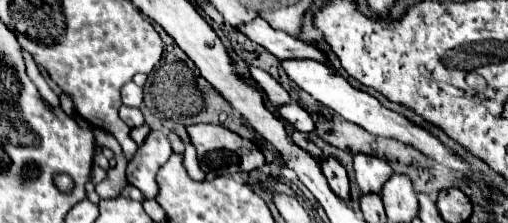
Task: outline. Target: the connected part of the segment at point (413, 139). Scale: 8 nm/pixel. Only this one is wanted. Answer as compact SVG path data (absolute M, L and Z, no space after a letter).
M283 60L281 64L283 64L285 72L289 74L289 78L291 78L299 88L307 90L313 98L317 98L321 104L325 104L325 106L329 106L331 110L335 110L335 112L337 112L339 116L343 116L345 120L363 126L367 132L371 132L371 134L375 134L375 136L397 138L397 140L401 140L401 142L405 142L405 144L411 144L411 146L419 148L425 156L429 156L431 160L435 160L435 162L439 162L439 164L445 164L445 166L451 168L451 170L467 172L467 164L465 164L461 158L449 154L449 150L447 150L437 138L433 138L431 134L427 134L423 128L413 126L413 124L411 124L407 118L403 118L401 114L397 114L397 112L385 108L385 106L383 106L375 96L371 96L369 92L359 90L359 88L353 88L343 76L333 74L325 64L315 62L315 60Z

